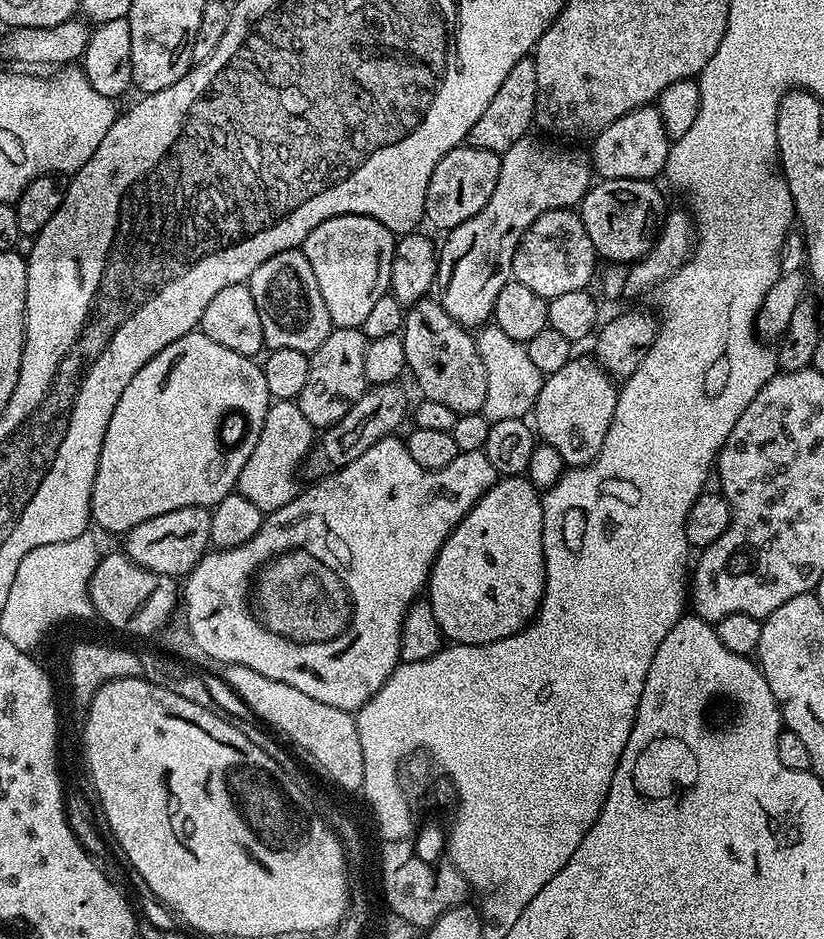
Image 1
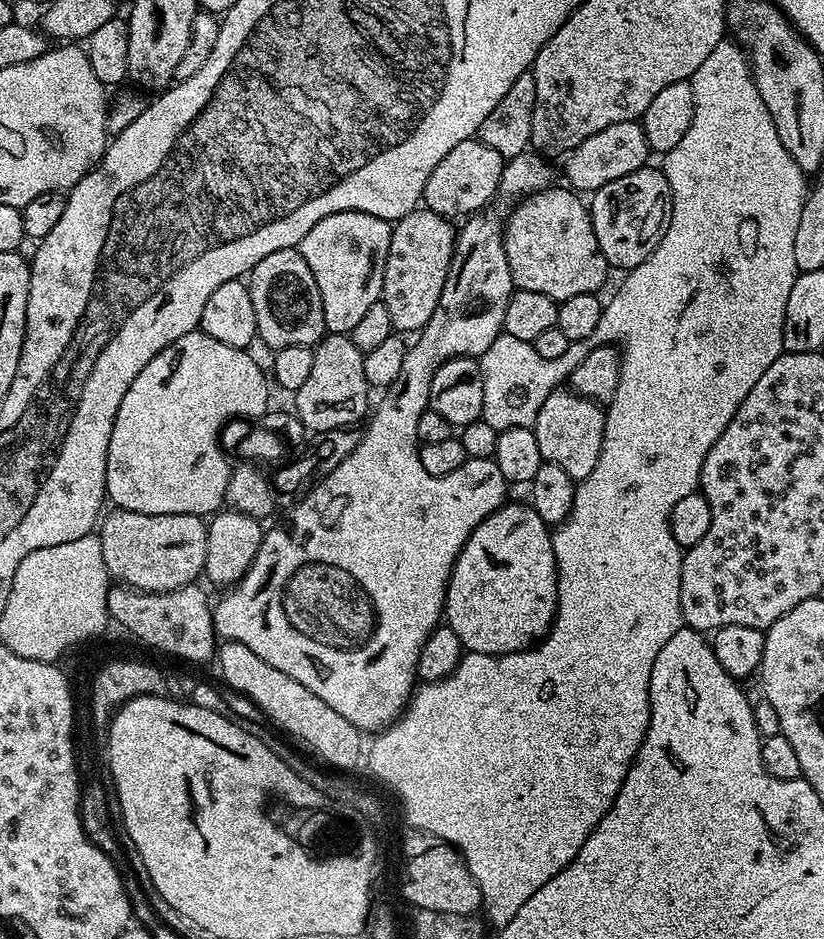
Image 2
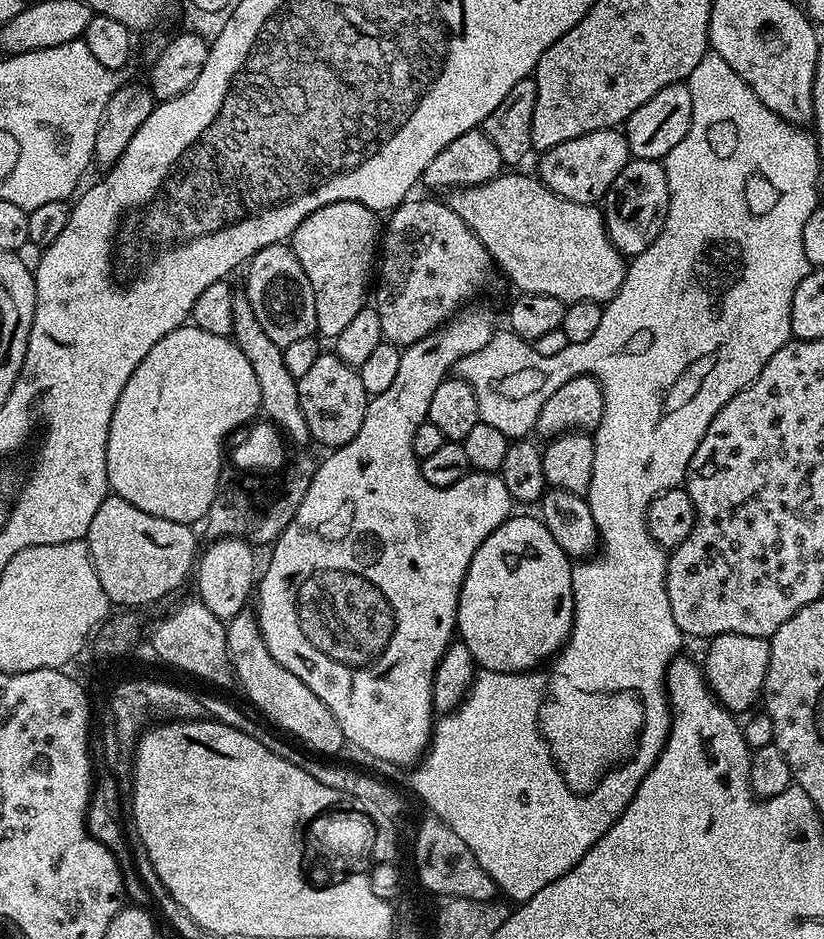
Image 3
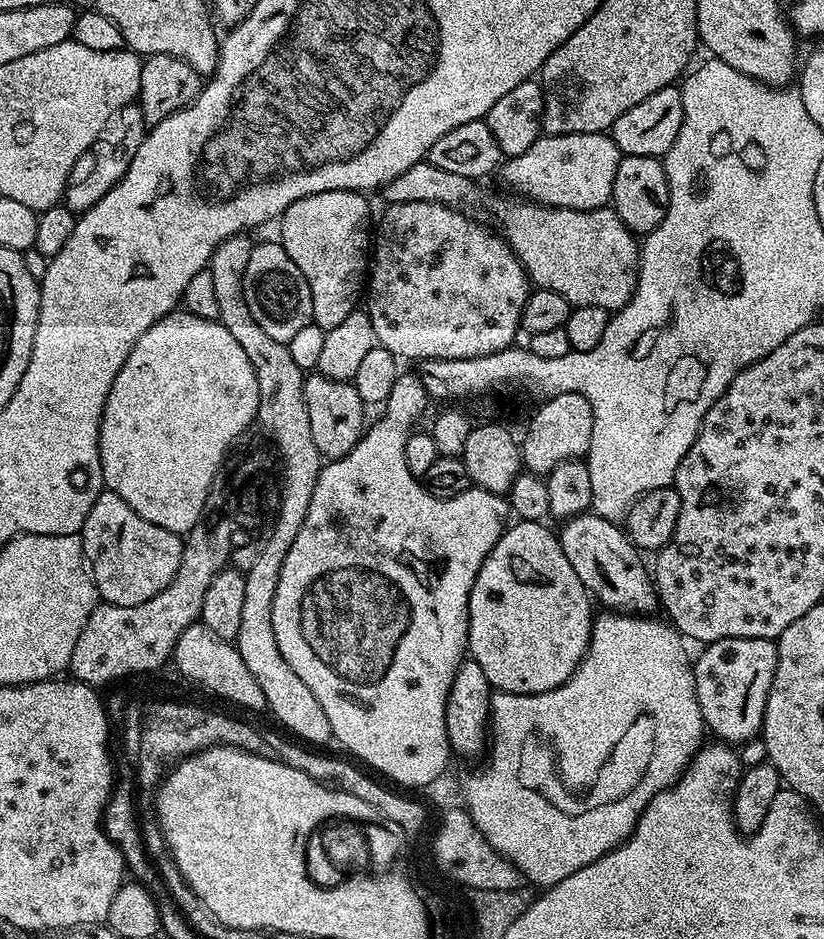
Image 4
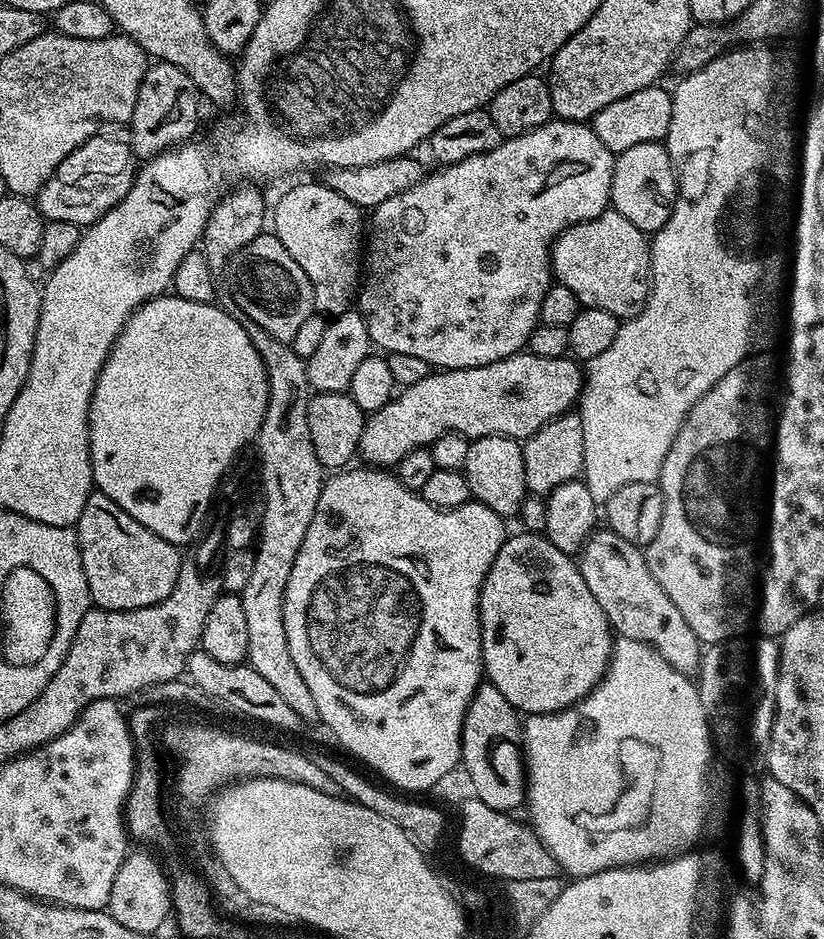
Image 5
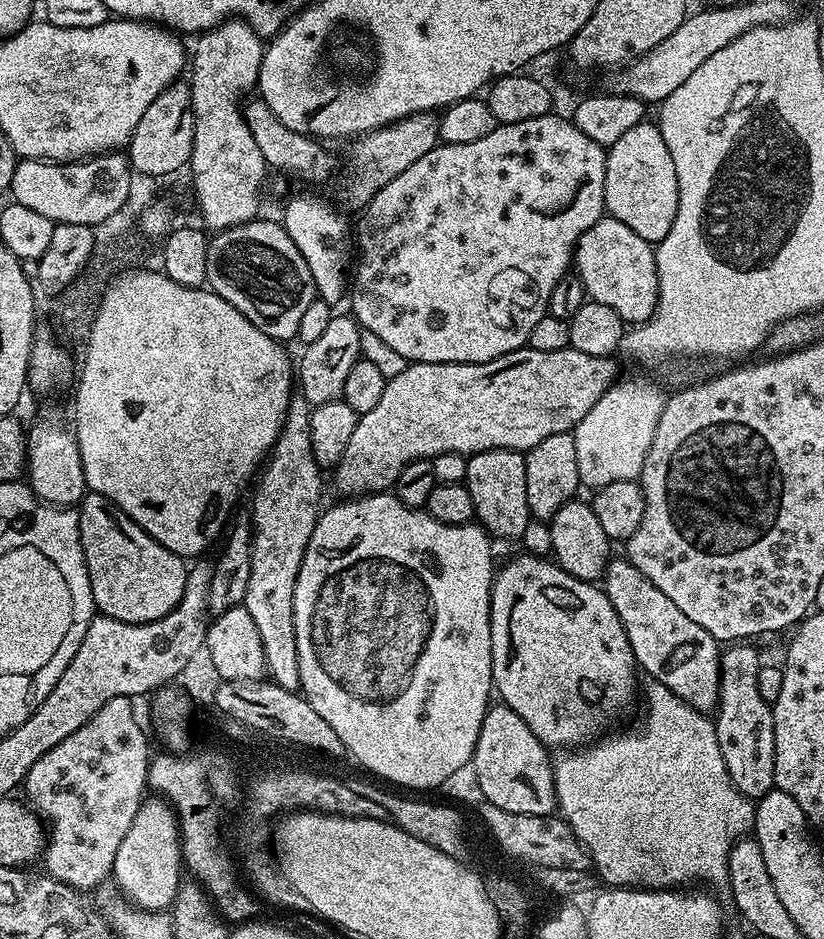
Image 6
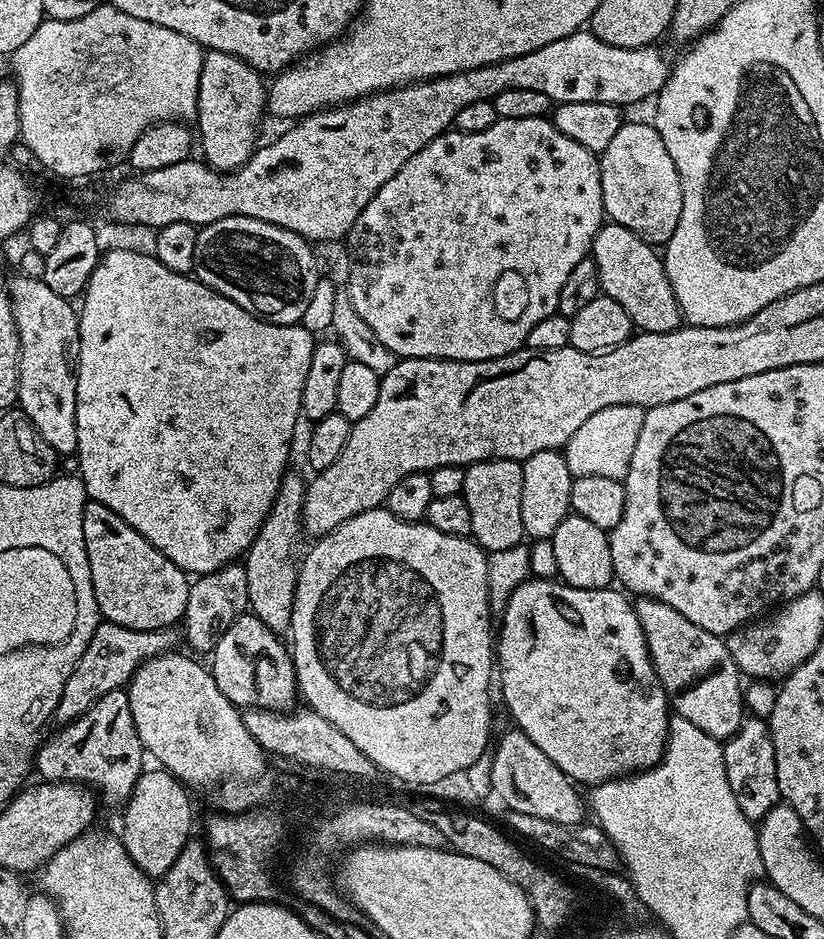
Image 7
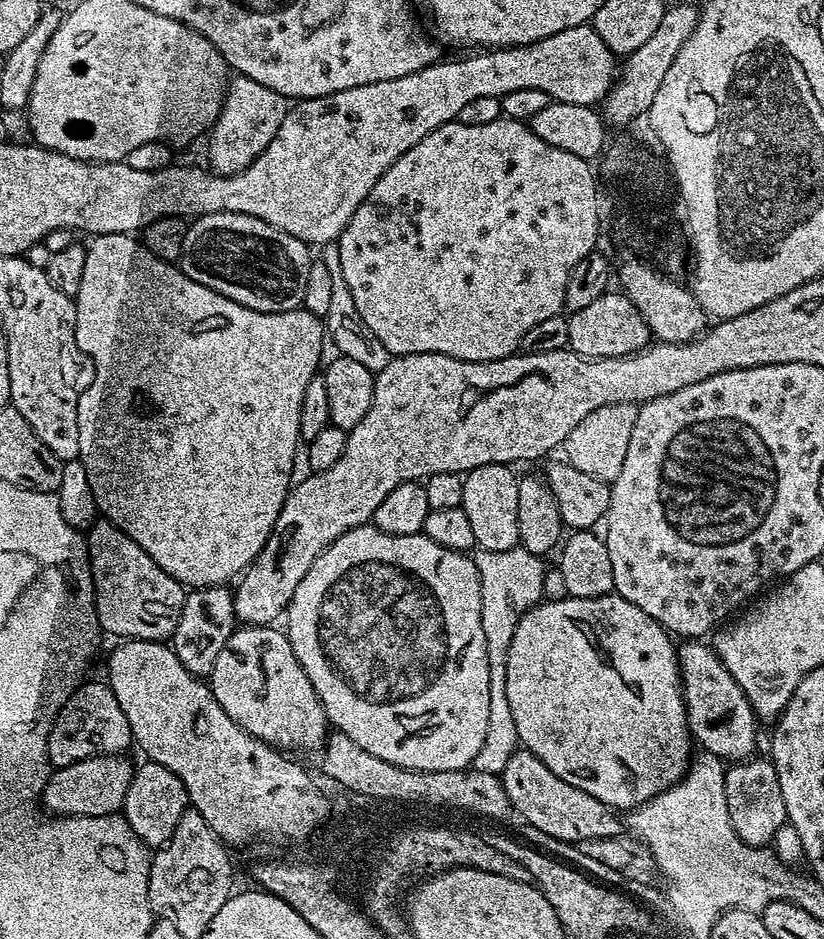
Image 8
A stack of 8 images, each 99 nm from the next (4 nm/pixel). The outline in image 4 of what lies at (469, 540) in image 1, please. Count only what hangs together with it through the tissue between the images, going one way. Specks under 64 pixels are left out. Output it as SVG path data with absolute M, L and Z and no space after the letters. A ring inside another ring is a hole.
M522 520L505 527L504 533L500 535L500 541L490 550L486 562L478 570L478 578L474 578L474 586L470 590L470 602L468 603L468 652L471 659L482 666L489 685L493 689L502 692L513 692L514 694L538 694L546 690L554 690L562 686L574 674L574 670L582 662L582 658L588 649L588 643L592 637L592 612L593 597L582 586L582 578L574 574L574 566L570 566L570 561L566 559L566 554L562 554L560 537L555 531L548 529L547 523L539 520Z

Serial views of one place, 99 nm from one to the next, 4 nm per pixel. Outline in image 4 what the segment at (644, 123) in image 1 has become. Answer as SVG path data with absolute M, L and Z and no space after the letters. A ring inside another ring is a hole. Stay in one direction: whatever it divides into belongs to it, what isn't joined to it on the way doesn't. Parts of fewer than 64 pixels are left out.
M603 132L557 136L542 134L530 150L507 157L498 176L516 191L513 193L529 201L547 204L550 208L590 210L603 208L611 201L621 159L622 154L611 135Z

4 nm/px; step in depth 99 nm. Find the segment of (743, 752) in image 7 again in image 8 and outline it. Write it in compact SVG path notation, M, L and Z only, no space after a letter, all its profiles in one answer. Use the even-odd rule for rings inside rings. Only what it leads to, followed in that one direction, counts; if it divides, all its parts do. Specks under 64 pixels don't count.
M749 758L733 763L725 771L724 785L726 786L726 810L730 810L730 826L734 826L734 834L738 834L738 838L742 838L742 842L750 846L763 848L775 841L778 830L783 824L788 823L788 815L786 802L782 802L782 786L778 786L778 774L774 770L771 759L756 759Z

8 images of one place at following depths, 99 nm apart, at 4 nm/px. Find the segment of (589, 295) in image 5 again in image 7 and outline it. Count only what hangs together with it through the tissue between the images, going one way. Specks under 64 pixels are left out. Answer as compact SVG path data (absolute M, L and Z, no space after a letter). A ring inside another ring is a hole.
M605 222L594 238L590 259L598 270L601 293L614 298L630 314L640 332L669 332L681 327L678 298L674 298L674 290L664 273L661 253L653 245L626 230L626 226Z

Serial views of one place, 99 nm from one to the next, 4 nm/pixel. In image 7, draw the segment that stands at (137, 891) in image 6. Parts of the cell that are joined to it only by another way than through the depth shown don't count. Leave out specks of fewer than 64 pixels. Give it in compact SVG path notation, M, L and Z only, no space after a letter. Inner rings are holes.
M145 770L134 782L134 790L123 805L124 829L118 832L126 846L126 854L150 878L159 878L174 866L174 858L182 854L182 846L193 835L192 800L189 789L176 777L163 770Z

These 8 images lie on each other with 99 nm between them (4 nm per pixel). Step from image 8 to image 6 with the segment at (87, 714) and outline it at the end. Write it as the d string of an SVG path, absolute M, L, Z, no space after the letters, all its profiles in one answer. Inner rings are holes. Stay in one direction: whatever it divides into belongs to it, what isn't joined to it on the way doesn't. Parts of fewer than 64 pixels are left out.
M129 697L110 698L86 726L78 726L70 738L62 738L54 750L46 750L34 766L22 785L23 799L29 808L46 825L46 843L42 853L43 871L58 882L68 884L77 890L96 888L105 879L111 877L114 866L114 854L138 814L138 806L146 799L148 788L148 740L136 721L136 712L132 709L133 701Z

